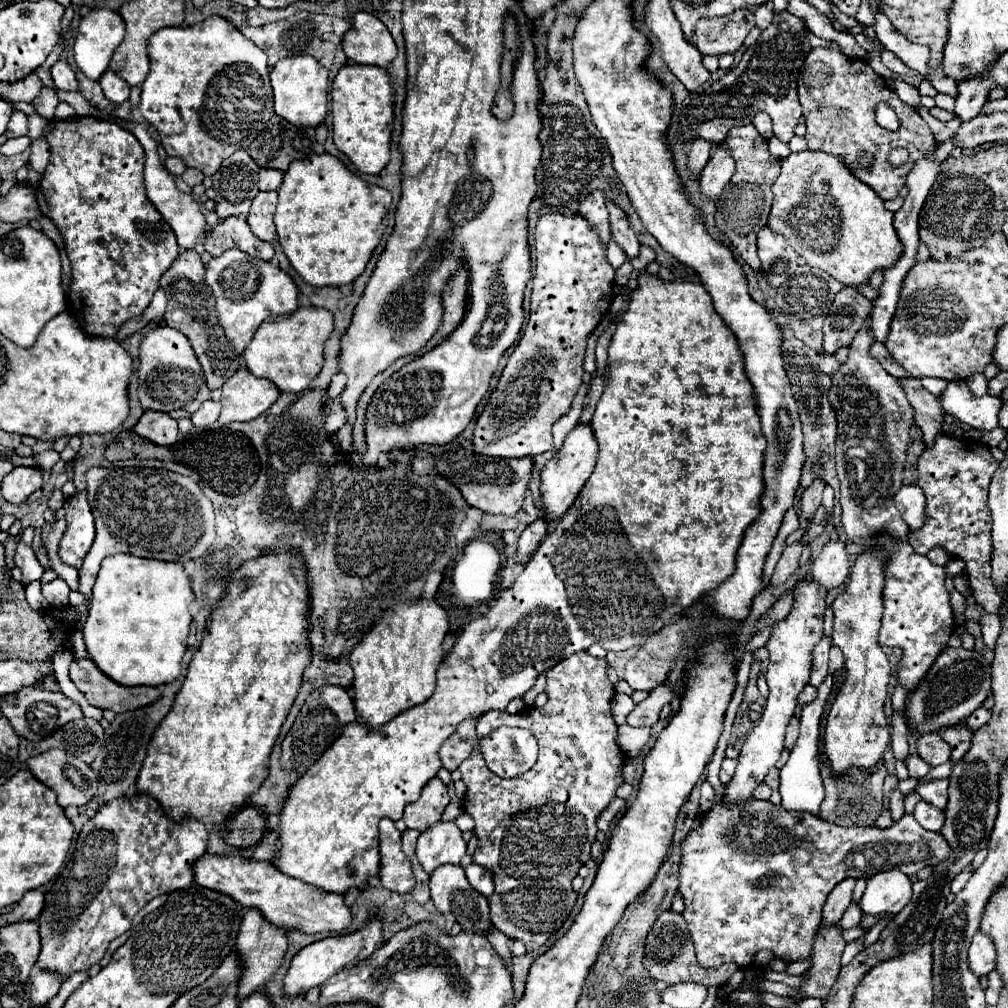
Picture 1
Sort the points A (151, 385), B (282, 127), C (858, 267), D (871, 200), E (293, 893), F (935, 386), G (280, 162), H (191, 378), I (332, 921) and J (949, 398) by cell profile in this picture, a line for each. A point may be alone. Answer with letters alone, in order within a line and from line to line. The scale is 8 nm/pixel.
A H
B G
C D
E I
F
J

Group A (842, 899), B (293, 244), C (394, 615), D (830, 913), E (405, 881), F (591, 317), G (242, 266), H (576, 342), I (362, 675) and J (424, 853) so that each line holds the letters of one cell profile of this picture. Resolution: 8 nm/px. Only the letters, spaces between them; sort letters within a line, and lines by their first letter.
A D
B
C I
E
F H
G
J

